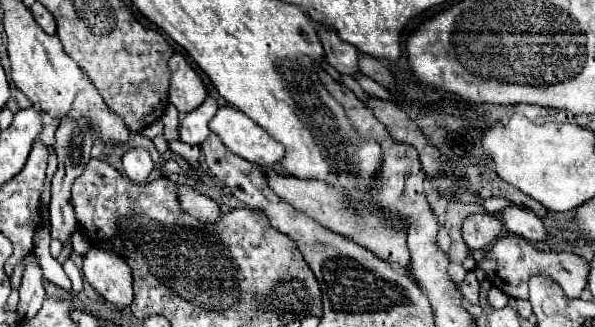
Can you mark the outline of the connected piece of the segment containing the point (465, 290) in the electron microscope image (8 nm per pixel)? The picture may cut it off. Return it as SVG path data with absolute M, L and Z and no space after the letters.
M473 271L467 273L465 281L459 285L459 291L463 293L463 297L465 297L469 303L473 303L473 305L479 303L479 281L477 281L477 277L475 277Z

